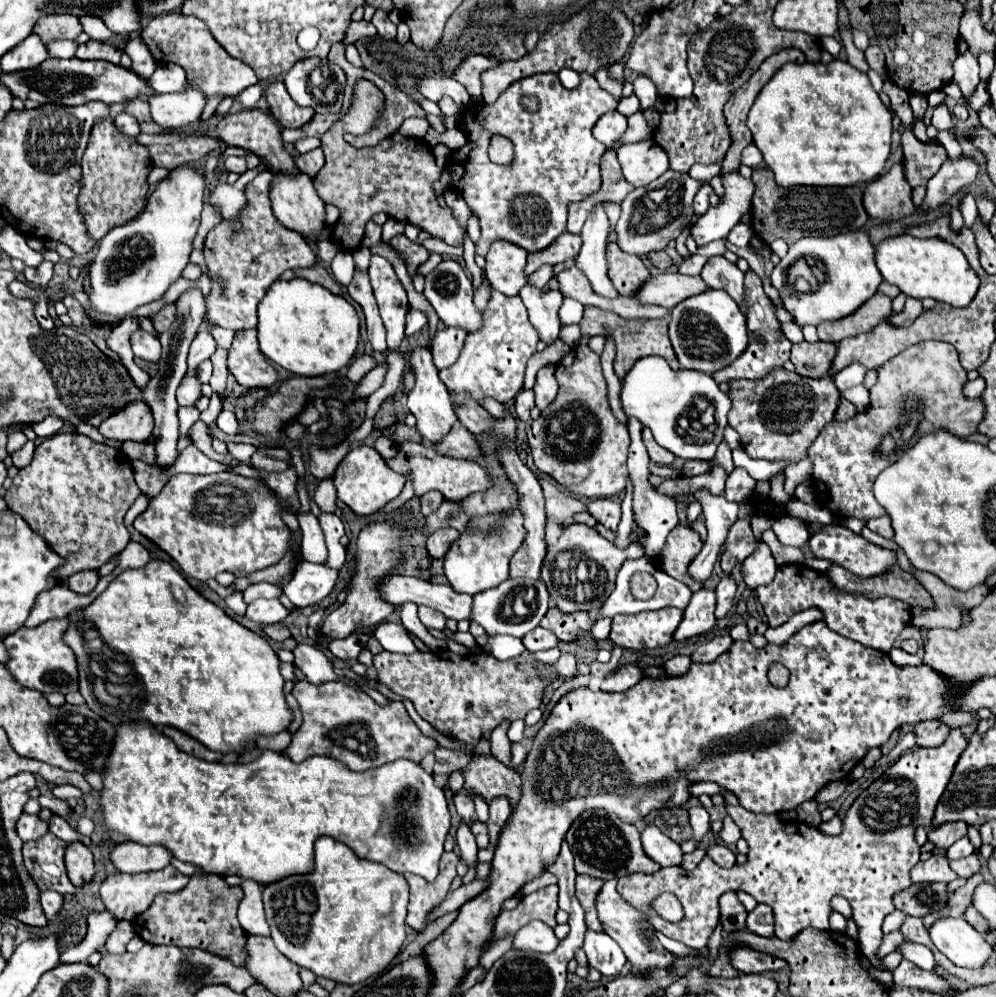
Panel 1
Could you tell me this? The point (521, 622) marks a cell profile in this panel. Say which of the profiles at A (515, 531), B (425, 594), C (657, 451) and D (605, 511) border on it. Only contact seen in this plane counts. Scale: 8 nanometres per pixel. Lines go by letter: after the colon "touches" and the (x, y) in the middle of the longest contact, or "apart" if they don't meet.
A: touches (490, 587)
B: touches (470, 608)
C: apart
D: apart

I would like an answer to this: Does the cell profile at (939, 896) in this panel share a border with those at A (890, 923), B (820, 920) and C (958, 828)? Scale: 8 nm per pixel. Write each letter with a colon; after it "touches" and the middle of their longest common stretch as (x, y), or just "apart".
A: touches (901, 910)
B: touches (898, 892)
C: apart

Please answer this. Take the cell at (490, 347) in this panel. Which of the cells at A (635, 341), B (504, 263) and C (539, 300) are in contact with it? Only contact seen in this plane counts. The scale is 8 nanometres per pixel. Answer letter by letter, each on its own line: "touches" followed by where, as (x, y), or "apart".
A: apart
B: touches (504, 293)
C: touches (528, 317)

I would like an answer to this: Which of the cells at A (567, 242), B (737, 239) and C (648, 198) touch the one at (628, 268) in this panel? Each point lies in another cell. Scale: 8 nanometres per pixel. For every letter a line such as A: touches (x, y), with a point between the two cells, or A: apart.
A: apart
B: apart
C: touches (626, 252)

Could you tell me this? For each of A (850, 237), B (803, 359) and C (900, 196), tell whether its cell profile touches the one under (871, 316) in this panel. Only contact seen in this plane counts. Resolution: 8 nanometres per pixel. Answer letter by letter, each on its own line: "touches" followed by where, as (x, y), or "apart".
A: touches (849, 314)
B: touches (827, 341)
C: apart

